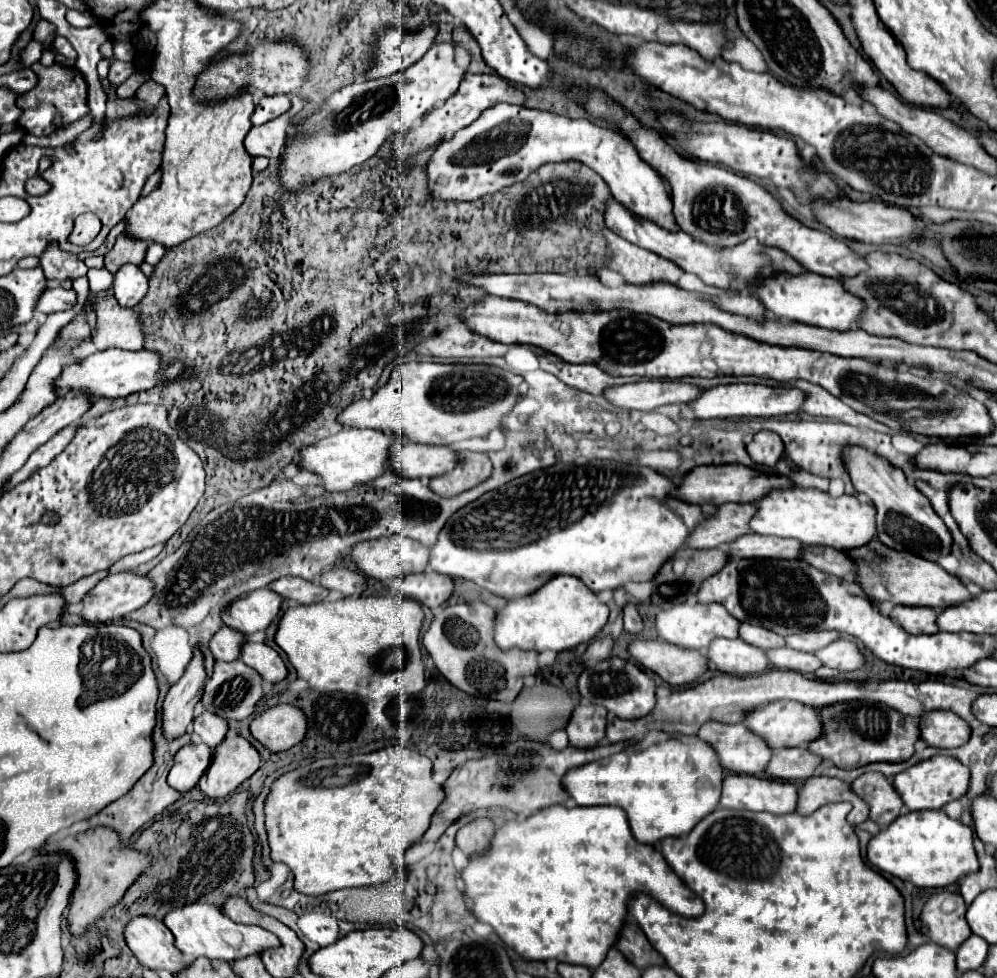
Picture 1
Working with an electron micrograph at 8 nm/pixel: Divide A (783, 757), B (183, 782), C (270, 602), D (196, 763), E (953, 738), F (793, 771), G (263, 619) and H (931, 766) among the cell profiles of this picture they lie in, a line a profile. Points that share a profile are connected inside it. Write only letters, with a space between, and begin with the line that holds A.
A F
B D
C G
E
H

